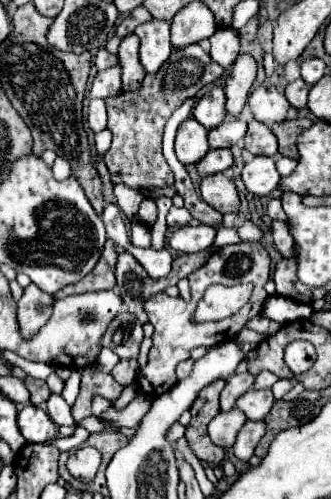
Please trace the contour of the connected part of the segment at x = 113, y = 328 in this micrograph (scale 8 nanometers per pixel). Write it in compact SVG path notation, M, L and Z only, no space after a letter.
M121 311L105 329L101 337L101 347L109 347L121 359L129 359L139 355L139 345L143 341L141 321L133 317L129 311Z

